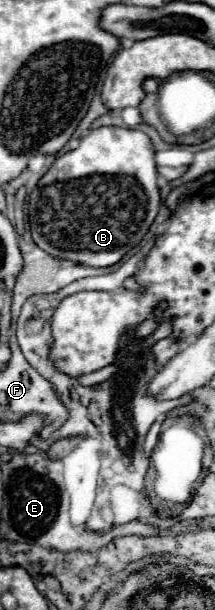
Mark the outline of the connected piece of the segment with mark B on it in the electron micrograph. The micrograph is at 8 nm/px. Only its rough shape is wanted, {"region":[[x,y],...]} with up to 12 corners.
{"region":[[101,126],[29,196],[33,242],[113,266],[161,196],[141,130]]}

